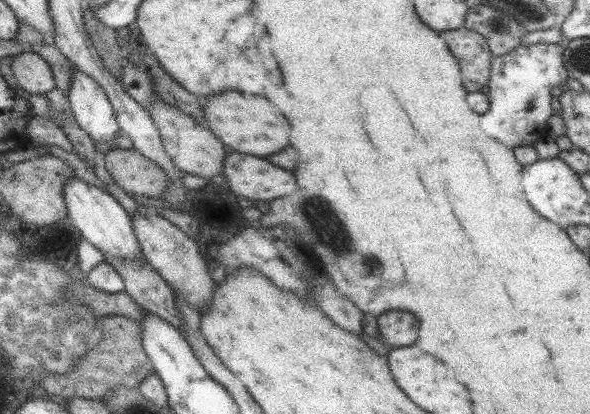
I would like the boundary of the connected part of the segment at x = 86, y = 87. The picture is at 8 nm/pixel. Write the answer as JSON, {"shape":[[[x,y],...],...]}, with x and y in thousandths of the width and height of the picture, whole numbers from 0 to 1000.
{"shape":[[[125,164],[112,220],[129,297],[163,345],[190,341],[202,307],[176,217],[151,181]]]}

